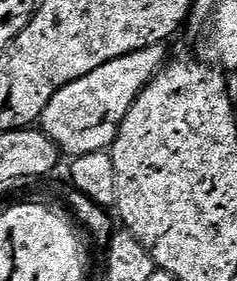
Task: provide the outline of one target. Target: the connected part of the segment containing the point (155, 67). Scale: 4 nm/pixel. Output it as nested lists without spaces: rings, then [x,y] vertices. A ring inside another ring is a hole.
[[[164,44],[148,45],[126,57],[111,59],[103,67],[95,67],[83,79],[67,83],[67,87],[57,90],[57,94],[41,112],[40,128],[56,143],[62,154],[73,157],[108,150],[117,138],[119,127],[137,102],[137,97],[146,85],[161,72],[166,64]]]

